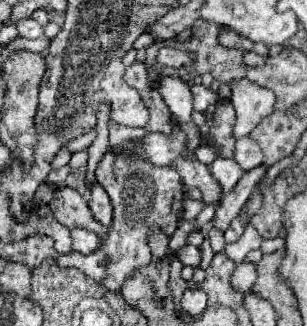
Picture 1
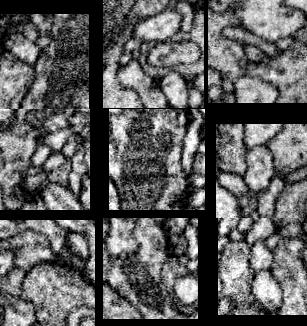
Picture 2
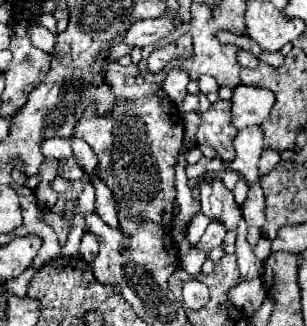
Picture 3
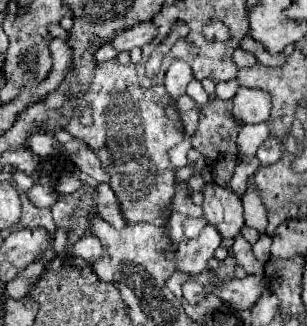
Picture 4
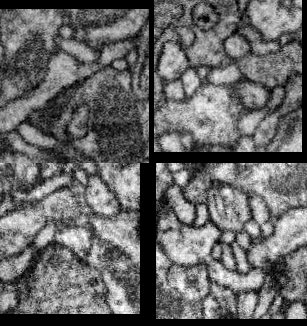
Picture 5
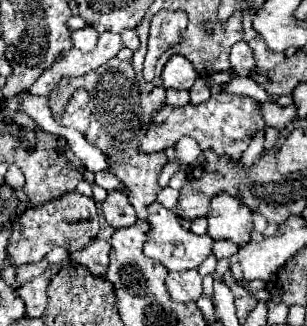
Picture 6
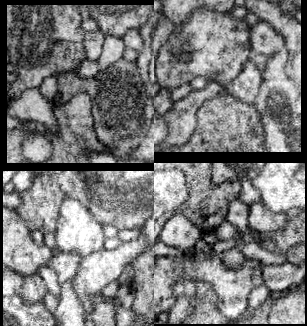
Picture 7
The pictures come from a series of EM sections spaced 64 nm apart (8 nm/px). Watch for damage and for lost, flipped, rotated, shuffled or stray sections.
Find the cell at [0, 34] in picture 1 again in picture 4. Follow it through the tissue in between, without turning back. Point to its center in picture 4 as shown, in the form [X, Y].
[0, 43]

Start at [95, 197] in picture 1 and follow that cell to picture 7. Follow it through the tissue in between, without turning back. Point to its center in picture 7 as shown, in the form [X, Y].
[264, 40]

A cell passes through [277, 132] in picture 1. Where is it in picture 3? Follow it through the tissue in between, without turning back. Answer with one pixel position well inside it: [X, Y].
[303, 87]

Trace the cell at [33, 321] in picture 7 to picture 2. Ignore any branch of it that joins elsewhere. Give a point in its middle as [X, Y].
[139, 281]

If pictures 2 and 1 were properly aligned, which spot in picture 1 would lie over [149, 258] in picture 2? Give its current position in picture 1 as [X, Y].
[156, 265]

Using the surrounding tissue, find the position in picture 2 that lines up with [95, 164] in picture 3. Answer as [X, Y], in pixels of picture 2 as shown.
[83, 156]

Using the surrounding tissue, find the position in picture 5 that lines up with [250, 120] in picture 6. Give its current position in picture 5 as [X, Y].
[244, 108]

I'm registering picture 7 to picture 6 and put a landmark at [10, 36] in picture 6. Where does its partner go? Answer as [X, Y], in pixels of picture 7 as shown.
[16, 41]

